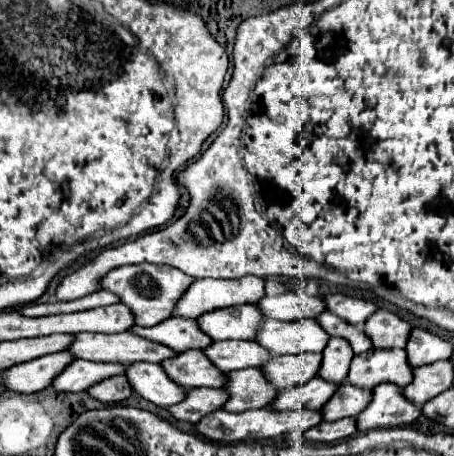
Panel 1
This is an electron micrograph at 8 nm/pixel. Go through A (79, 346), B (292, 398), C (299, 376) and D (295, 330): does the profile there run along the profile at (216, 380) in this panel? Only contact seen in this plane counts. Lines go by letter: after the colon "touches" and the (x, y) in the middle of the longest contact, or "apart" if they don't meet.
A: touches (168, 358)
B: apart
C: apart
D: apart

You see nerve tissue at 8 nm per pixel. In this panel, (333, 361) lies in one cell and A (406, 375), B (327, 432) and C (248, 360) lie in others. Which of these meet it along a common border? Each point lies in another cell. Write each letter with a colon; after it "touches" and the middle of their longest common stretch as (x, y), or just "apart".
A: touches (349, 367)
B: apart
C: apart

